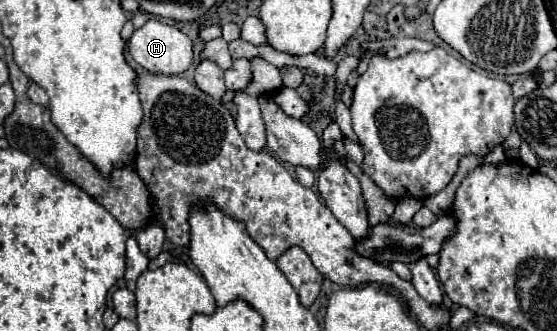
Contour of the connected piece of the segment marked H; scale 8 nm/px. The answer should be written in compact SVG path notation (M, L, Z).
M156 19L146 21L140 29L132 33L132 37L128 39L128 51L138 65L142 65L146 71L156 75L180 75L192 63L192 41L188 39L188 35Z

